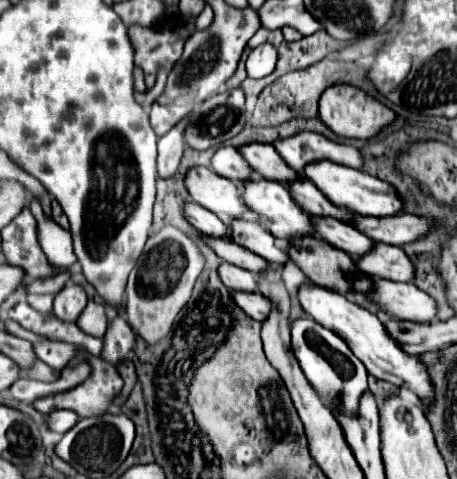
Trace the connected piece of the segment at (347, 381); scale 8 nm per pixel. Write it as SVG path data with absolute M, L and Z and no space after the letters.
M300 318L292 324L292 352L300 362L306 380L328 408L338 410L346 416L358 414L360 398L368 392L368 372L340 336L328 328L322 328L322 324L310 318Z

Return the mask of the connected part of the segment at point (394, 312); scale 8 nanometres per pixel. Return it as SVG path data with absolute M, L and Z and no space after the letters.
M374 278L374 292L370 296L350 294L360 306L386 316L396 316L400 320L410 320L416 324L434 324L438 320L438 304L414 284L402 284L392 280Z

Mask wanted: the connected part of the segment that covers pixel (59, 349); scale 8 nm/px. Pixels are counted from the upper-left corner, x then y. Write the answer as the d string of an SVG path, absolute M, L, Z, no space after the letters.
M40 340L34 342L34 352L36 356L52 366L54 370L62 370L74 356L76 356L76 344L66 344L66 342L54 342L54 340Z

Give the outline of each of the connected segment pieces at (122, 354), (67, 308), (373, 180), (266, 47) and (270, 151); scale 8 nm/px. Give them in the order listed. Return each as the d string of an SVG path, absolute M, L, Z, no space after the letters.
M120 316L112 318L108 322L108 330L104 334L102 358L116 364L116 362L122 362L132 348L134 348L134 332L132 332L130 324Z
M68 282L56 296L54 296L54 314L66 322L76 322L76 318L80 316L80 312L84 310L88 302L88 294L86 290L76 284L76 282Z
M322 160L322 162L308 164L304 168L304 176L310 182L314 182L316 188L320 188L320 192L328 200L332 200L338 206L350 208L350 210L354 210L360 216L374 216L374 218L394 216L404 206L394 186L390 186L388 182L384 182L384 180L380 180L376 176L370 176L370 174L362 172L362 170L354 170L354 168L348 168L348 166L342 166L342 164L334 164L334 162Z
M262 44L254 48L246 60L248 78L264 78L274 72L278 62L278 48L274 44Z
M248 144L240 148L242 156L250 162L250 166L262 174L266 180L276 180L282 184L290 184L294 180L302 180L304 176L290 168L286 160L276 152L270 144Z

